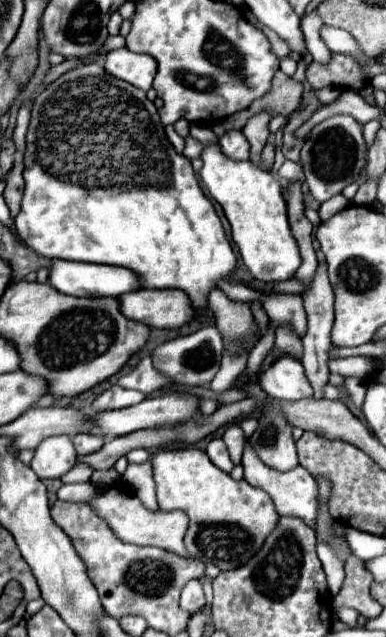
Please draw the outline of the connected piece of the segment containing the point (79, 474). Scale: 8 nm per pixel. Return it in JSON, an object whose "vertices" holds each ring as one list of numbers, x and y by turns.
{"vertices":[[76,463,72,471,68,471,62,481,64,483,82,483,82,481,90,481,94,469,90,465,84,465,84,463]]}

